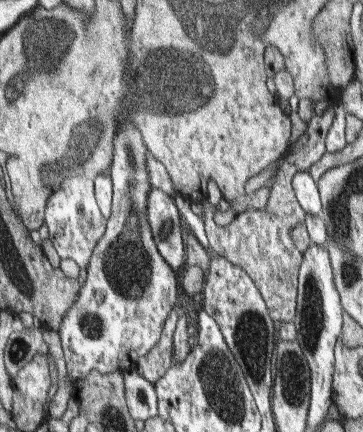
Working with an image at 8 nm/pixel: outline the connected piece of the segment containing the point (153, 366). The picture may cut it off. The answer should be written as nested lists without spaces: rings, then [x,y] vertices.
[[[172,308],[168,319],[164,321],[164,328],[157,344],[144,356],[138,357],[135,369],[141,377],[152,384],[156,384],[160,378],[174,364],[174,332],[178,323],[178,313]]]

